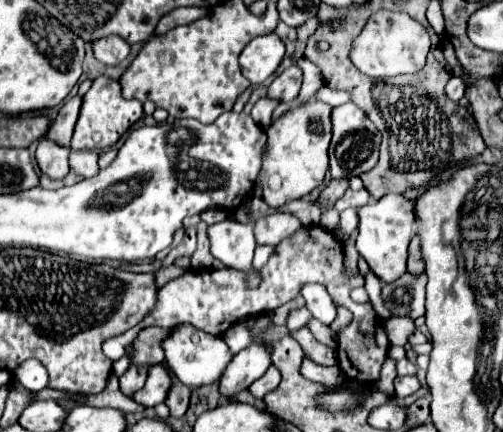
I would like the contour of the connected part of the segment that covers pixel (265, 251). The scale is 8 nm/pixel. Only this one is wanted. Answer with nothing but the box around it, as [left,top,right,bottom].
[252,247,274,269]

